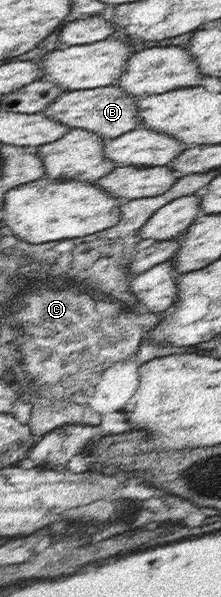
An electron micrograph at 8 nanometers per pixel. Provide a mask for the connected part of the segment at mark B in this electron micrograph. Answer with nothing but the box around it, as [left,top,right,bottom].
[43,83,142,141]

